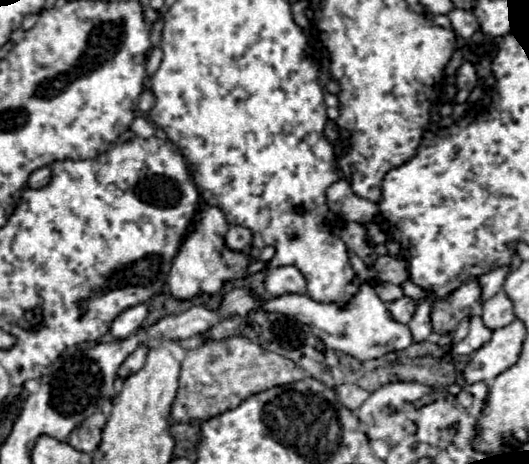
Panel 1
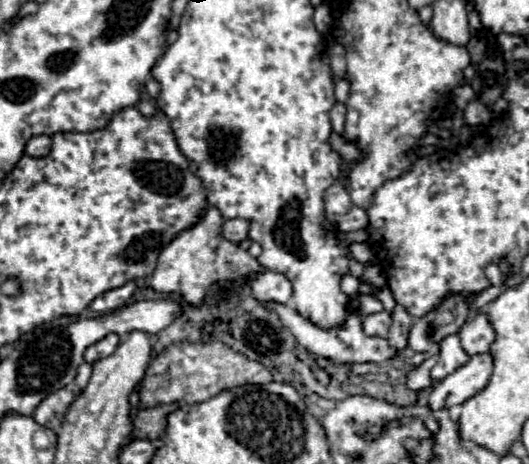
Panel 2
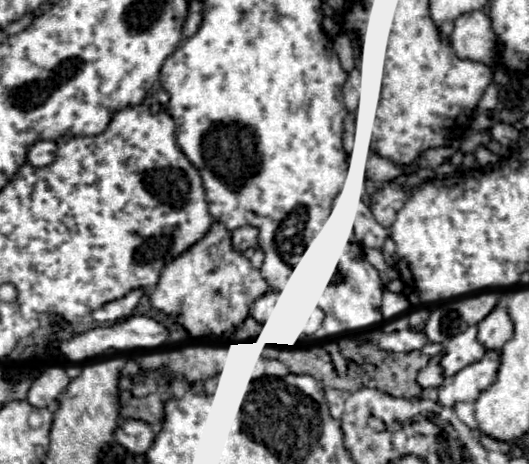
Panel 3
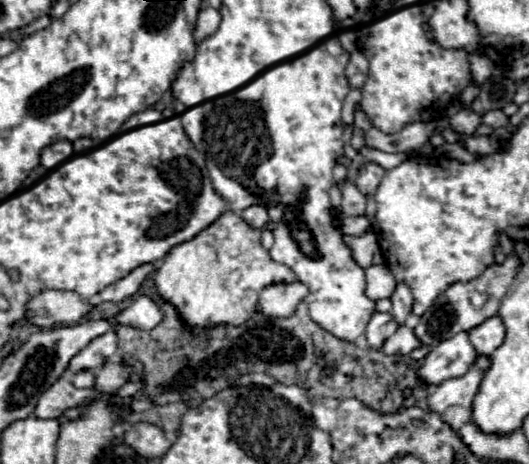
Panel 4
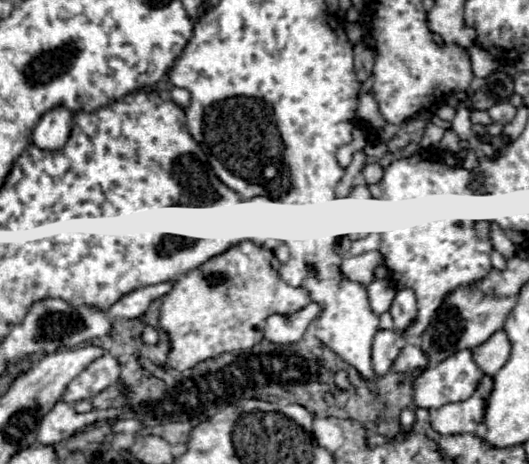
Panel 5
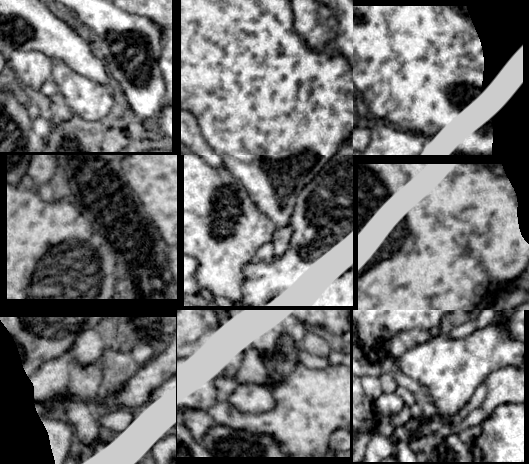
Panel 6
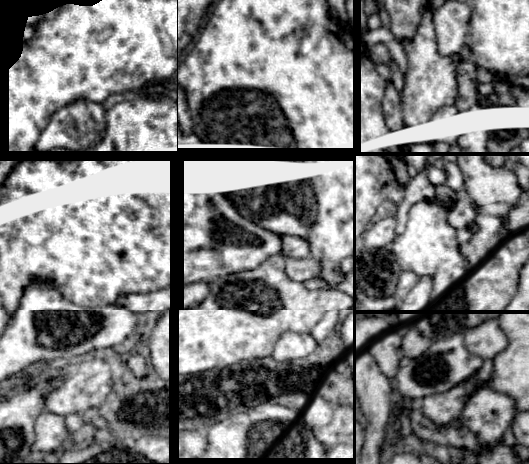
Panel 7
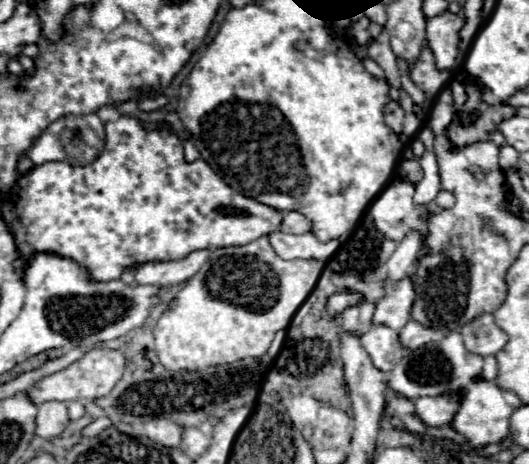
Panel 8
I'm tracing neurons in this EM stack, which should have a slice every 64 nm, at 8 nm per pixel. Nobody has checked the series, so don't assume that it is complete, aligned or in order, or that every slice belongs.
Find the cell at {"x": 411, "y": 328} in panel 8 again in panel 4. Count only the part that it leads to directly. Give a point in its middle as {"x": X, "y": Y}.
{"x": 402, "y": 342}

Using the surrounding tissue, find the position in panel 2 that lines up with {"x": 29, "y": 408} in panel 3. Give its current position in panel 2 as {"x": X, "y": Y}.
{"x": 35, "y": 429}

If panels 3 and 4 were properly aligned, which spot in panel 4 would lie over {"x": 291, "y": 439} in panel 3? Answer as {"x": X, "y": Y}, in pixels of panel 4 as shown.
{"x": 279, "y": 446}

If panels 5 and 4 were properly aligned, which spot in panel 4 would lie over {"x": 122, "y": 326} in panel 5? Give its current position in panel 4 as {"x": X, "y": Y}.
{"x": 117, "y": 305}

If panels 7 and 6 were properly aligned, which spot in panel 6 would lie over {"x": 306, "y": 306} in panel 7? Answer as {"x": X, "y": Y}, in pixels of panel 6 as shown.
{"x": 229, "y": 269}

